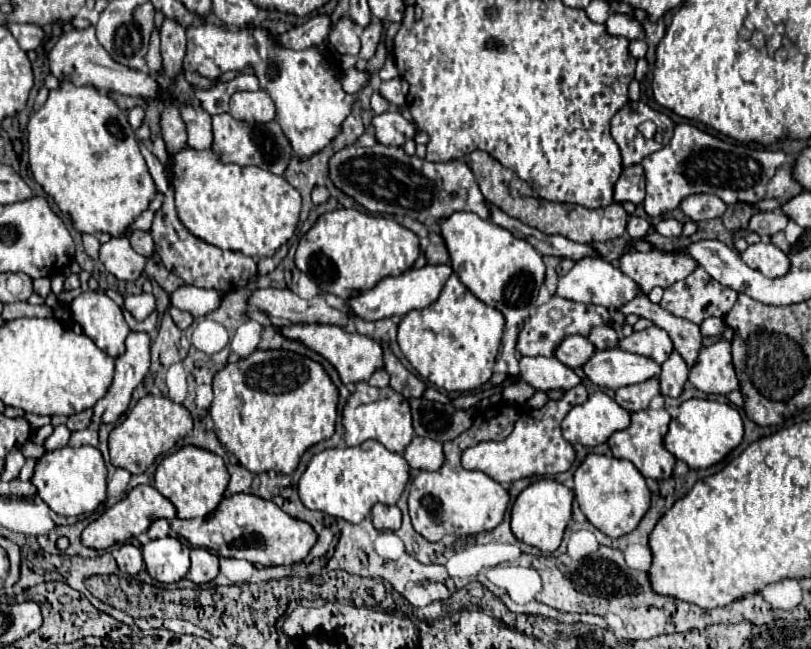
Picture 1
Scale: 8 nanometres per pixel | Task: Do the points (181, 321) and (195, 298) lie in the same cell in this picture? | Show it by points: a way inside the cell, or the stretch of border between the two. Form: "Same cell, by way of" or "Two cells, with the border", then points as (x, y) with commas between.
Two cells, with the border (171, 306), (177, 307), (182, 311), (187, 311), (188, 313), (191, 313), (192, 317), (195, 317), (196, 319)

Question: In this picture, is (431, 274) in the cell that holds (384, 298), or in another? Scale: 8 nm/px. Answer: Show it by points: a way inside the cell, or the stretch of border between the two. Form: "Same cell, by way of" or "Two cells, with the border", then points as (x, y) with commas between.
Same cell, by way of (386, 293), (406, 285), (424, 276)

